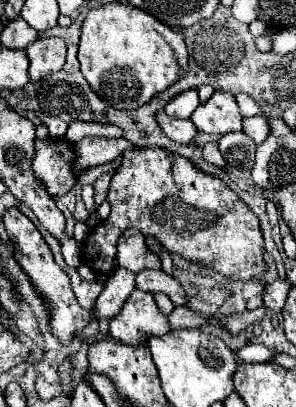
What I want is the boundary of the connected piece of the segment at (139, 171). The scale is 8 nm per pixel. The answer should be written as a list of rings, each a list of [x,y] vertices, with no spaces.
[[[132,148],[132,150],[126,150],[126,152],[122,154],[122,164],[118,166],[116,174],[112,176],[110,204],[112,204],[110,218],[106,218],[104,222],[100,222],[100,224],[96,226],[96,230],[92,230],[92,232],[86,236],[86,240],[82,242],[84,262],[90,264],[90,268],[92,268],[94,272],[110,274],[110,270],[114,270],[114,266],[116,266],[116,264],[114,264],[114,262],[116,262],[116,242],[118,242],[118,238],[122,236],[122,232],[124,232],[126,228],[138,228],[144,236],[156,236],[156,238],[164,244],[164,248],[166,248],[168,252],[178,252],[178,254],[182,254],[182,256],[188,258],[188,260],[194,260],[194,262],[200,262],[200,264],[206,264],[206,266],[214,266],[220,274],[224,274],[224,276],[230,278],[230,280],[250,280],[250,278],[260,276],[260,274],[266,270],[266,262],[264,262],[264,258],[262,258],[262,254],[264,254],[264,238],[262,238],[260,220],[256,218],[256,214],[254,214],[220,178],[214,178],[214,176],[208,176],[208,174],[204,174],[204,172],[200,172],[200,170],[194,170],[192,162],[188,162],[188,160],[182,158],[182,156],[172,154],[162,148]]]

